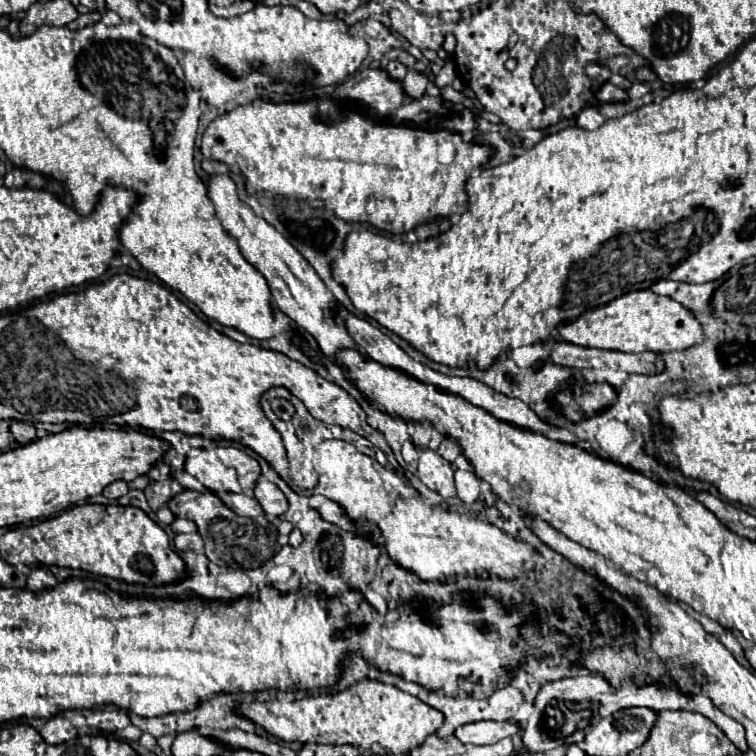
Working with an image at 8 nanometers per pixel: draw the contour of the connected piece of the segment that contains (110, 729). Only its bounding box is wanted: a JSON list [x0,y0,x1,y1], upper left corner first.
[87,709,131,733]

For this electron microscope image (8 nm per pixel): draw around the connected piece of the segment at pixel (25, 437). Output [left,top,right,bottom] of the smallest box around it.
[9,421,35,445]

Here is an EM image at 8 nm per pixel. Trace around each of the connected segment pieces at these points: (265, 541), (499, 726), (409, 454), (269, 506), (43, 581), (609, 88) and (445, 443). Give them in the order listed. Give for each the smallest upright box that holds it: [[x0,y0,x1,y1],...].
[[167,489,281,571],[453,721,521,745],[401,441,421,465],[253,479,287,517],[25,567,57,591],[597,83,625,103],[439,437,461,463]]

